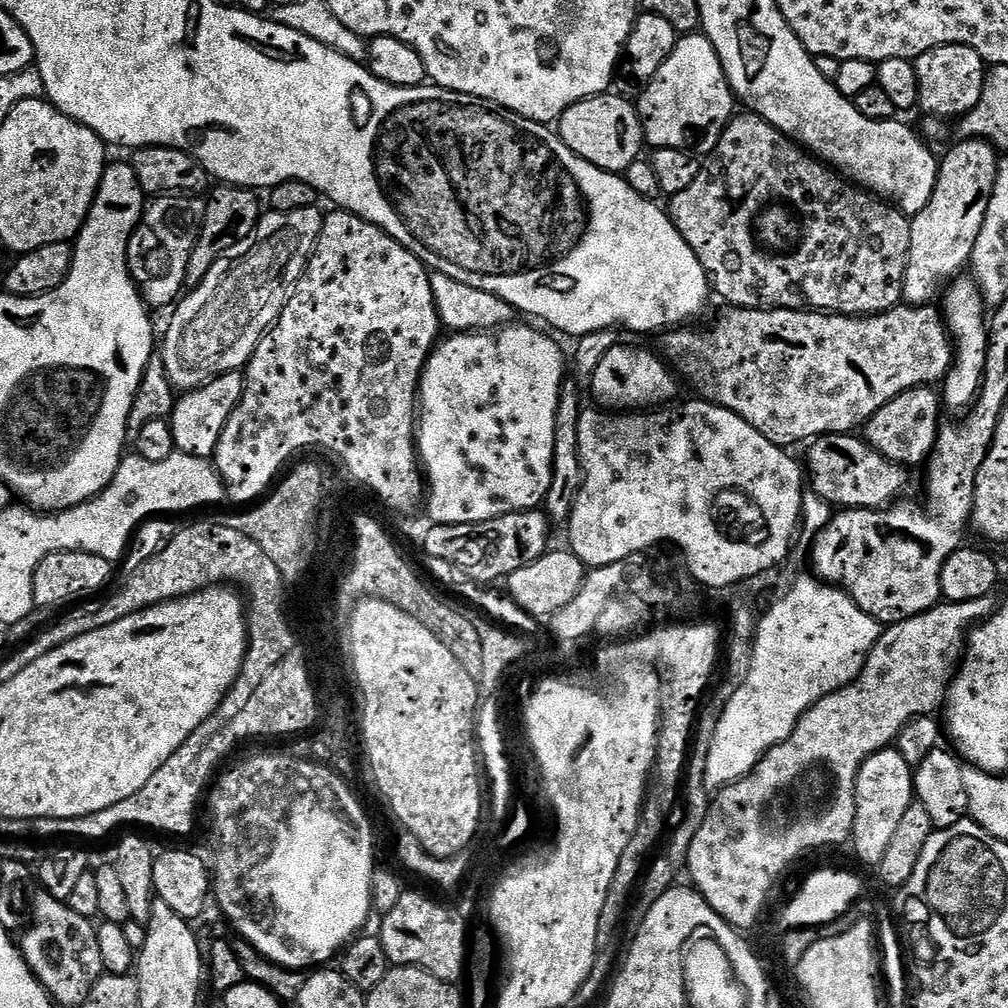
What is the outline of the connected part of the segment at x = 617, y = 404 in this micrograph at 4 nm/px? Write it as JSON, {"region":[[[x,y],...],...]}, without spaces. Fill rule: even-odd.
{"region":[[[623,346],[609,350],[606,358],[598,362],[598,370],[594,370],[590,381],[592,396],[597,400],[593,401],[604,410],[652,410],[675,401],[677,377],[667,363],[653,352]]]}

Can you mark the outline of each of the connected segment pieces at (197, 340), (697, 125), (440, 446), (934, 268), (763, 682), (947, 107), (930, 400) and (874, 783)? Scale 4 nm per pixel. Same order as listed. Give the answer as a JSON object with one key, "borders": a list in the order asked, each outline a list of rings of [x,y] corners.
{"borders":[[[[319,207],[303,208],[302,210],[290,210],[289,212],[265,211],[261,215],[260,221],[256,224],[256,231],[251,236],[245,238],[243,244],[239,245],[231,254],[225,254],[218,258],[218,262],[214,262],[214,266],[210,266],[210,274],[206,274],[204,281],[196,288],[191,289],[187,294],[181,295],[178,303],[171,309],[172,321],[168,324],[168,329],[164,332],[164,349],[162,355],[164,365],[166,366],[166,374],[170,378],[173,389],[179,390],[181,393],[192,392],[196,388],[202,387],[208,381],[213,380],[216,376],[221,376],[227,372],[241,371],[247,365],[248,360],[254,354],[254,350],[258,346],[258,342],[269,328],[275,324],[276,319],[280,316],[280,311],[284,309],[288,303],[288,297],[296,283],[300,281],[300,276],[308,267],[308,259],[312,256],[312,252],[316,248],[316,240],[320,236],[320,231],[324,225],[325,213],[319,212]]],[[[684,34],[677,39],[676,48],[662,62],[658,74],[643,85],[644,92],[638,99],[640,125],[644,128],[645,141],[653,149],[682,148],[693,154],[707,154],[720,141],[724,128],[732,121],[734,115],[734,93],[726,74],[722,70],[722,62],[714,50],[714,46],[703,34]]],[[[513,322],[505,324],[499,328],[493,328],[491,332],[457,332],[449,335],[447,338],[441,339],[428,355],[428,361],[424,364],[424,373],[420,376],[420,391],[418,393],[418,423],[416,425],[416,447],[418,449],[418,459],[422,465],[423,475],[426,477],[426,508],[428,504],[429,521],[432,524],[477,524],[478,522],[486,522],[498,518],[502,514],[510,514],[511,512],[525,512],[528,508],[539,509],[545,503],[547,492],[550,490],[550,482],[552,481],[552,467],[554,466],[554,422],[558,414],[558,402],[560,401],[560,388],[566,379],[564,373],[564,352],[547,336],[547,331],[539,332],[536,328],[531,328],[528,324],[519,324]]],[[[964,138],[949,150],[939,161],[940,169],[934,186],[934,194],[930,194],[930,202],[917,216],[911,217],[910,250],[904,275],[904,300],[912,306],[928,306],[932,300],[941,295],[942,289],[954,280],[964,269],[969,267],[972,251],[978,242],[978,234],[982,230],[982,222],[986,218],[988,199],[994,190],[998,152],[986,140]]],[[[807,575],[798,577],[769,606],[768,613],[759,617],[753,657],[750,658],[750,674],[727,702],[710,744],[705,772],[705,786],[710,790],[727,788],[749,776],[770,749],[790,738],[794,726],[798,726],[808,708],[858,678],[862,666],[868,661],[868,655],[878,642],[882,631],[880,622],[864,613],[843,588],[825,584],[815,575]]],[[[943,44],[926,50],[916,57],[916,74],[918,80],[918,108],[932,118],[959,118],[966,115],[978,98],[982,98],[986,65],[983,58],[970,46],[965,44]]],[[[921,386],[898,394],[874,413],[862,429],[863,439],[878,454],[901,466],[923,465],[932,455],[942,423],[942,396],[935,387]]],[[[894,746],[882,748],[870,754],[866,762],[860,764],[856,779],[856,813],[852,823],[850,844],[856,847],[856,856],[864,864],[879,865],[886,846],[890,846],[890,838],[894,836],[894,829],[902,820],[902,814],[914,802],[912,787],[913,765],[898,754]]]]}

